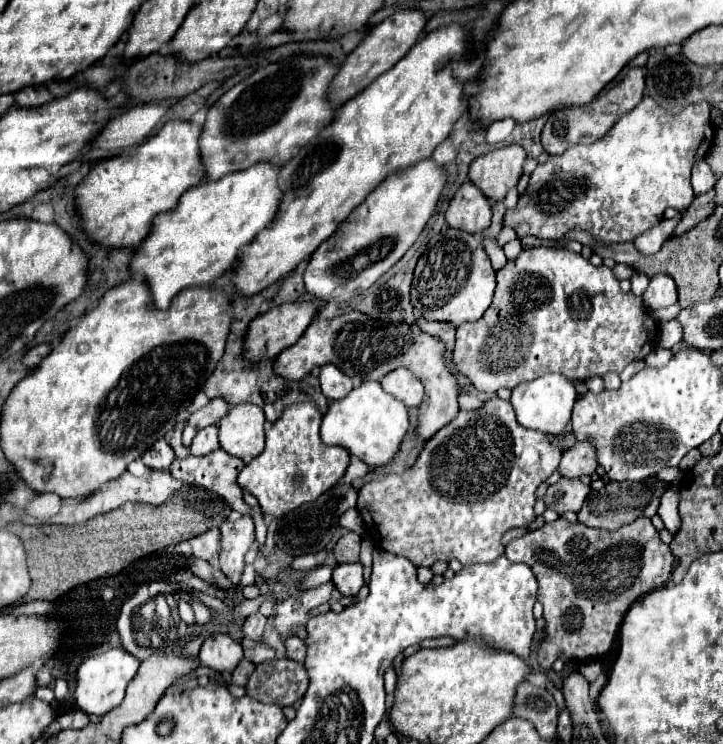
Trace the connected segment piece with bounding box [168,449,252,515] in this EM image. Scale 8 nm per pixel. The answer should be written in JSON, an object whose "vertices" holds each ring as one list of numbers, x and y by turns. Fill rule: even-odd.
{"vertices":[[216,449,208,455,202,455,202,457,196,457,196,455,188,455,184,459,174,459,172,465,170,465,170,475,174,479,180,479,188,485,198,485,198,487,204,487,204,489,210,489,214,493,218,493,220,497,224,497,232,509,244,513,244,515,252,515,252,507,244,501,242,497,242,487,236,483,236,477,238,473,244,469,244,461,240,457,234,457,230,453,226,453,224,449]]}

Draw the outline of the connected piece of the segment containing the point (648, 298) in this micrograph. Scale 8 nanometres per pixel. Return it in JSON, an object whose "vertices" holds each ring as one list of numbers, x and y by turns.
{"vertices":[[658,275,652,277,648,289,642,295,644,305,648,309,660,309,660,307,670,307,678,301,676,297,676,283,672,281,672,277,666,275]]}

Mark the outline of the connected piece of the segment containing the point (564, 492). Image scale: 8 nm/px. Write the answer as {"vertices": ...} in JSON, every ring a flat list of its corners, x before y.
{"vertices":[[562,477,558,483,548,487,544,501,546,501,546,507,550,507,558,513,564,513,564,511,578,513,584,499,588,497,588,493,590,493,590,485,584,485,580,479]]}

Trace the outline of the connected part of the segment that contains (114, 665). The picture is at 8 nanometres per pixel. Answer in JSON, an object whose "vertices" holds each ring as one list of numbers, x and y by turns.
{"vertices":[[110,649,100,655,88,657,76,673,76,703,88,715,104,715,114,709,122,699,128,683,134,679,140,661,130,655,126,649]]}

